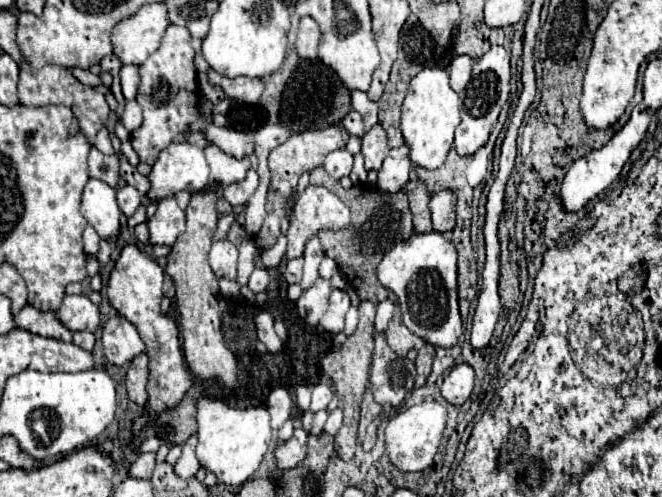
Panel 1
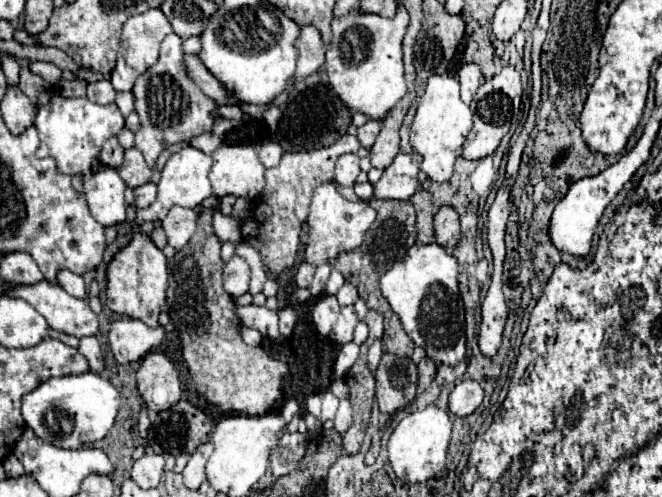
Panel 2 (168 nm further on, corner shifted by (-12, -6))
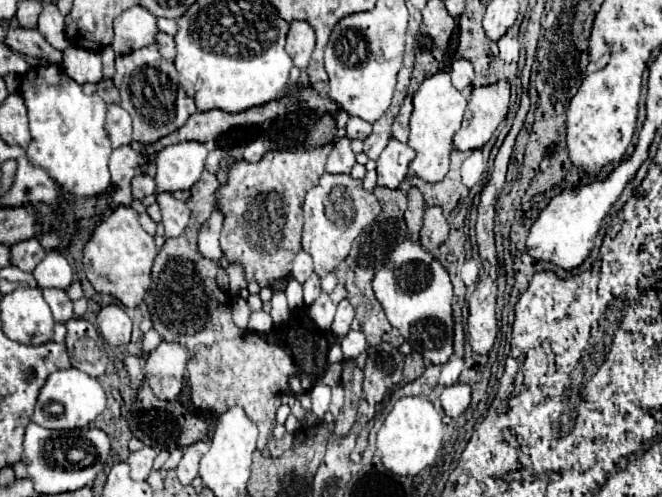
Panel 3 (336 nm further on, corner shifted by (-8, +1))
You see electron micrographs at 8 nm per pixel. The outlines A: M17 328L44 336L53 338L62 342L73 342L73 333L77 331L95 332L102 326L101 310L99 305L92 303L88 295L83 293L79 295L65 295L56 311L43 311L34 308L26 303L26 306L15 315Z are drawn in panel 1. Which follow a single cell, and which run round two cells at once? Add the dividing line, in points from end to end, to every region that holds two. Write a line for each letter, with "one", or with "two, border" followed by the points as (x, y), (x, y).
A: two, border (55, 311), (54, 313), (57, 318), (72, 333)

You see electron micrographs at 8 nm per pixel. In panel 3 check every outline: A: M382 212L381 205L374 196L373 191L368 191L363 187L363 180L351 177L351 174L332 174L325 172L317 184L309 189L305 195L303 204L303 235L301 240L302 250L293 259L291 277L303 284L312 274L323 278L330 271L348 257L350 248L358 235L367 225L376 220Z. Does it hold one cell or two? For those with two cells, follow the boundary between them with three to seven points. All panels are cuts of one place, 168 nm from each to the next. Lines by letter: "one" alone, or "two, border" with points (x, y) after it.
A: two, border (302, 250), (311, 257), (314, 273)

